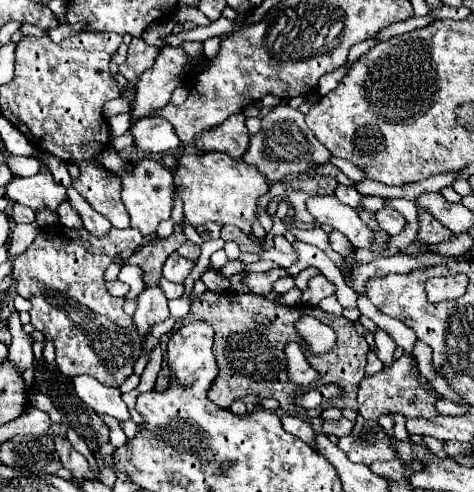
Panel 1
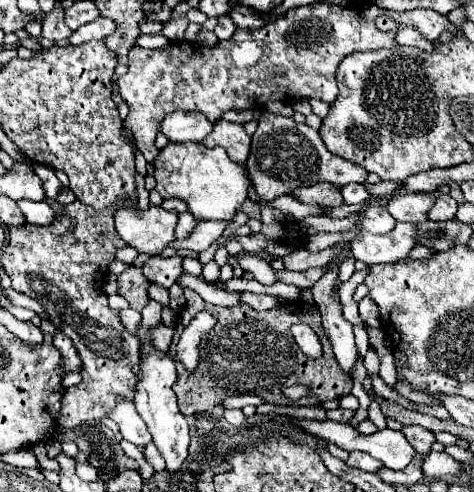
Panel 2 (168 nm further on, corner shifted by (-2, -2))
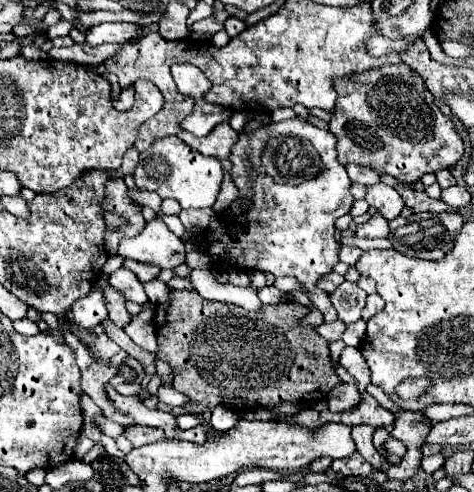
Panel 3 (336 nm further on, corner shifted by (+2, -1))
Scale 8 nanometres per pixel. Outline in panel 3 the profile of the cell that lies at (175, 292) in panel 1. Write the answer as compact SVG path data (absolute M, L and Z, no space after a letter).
M121 266L117 272L113 272L109 276L109 284L113 288L117 288L131 302L137 302L137 304L147 304L149 302L143 284L139 282L139 278L135 274L129 272L129 268L123 268Z

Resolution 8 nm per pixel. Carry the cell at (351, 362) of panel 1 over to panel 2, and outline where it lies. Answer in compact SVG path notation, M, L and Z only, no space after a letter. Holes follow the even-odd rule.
M185 291L187 293L187 303L185 307L179 311L179 317L177 317L177 332L173 336L171 346L167 352L167 355L174 360L177 369L177 380L173 384L173 391L177 395L177 403L179 403L179 411L183 415L197 415L197 413L209 413L213 407L217 407L225 397L229 395L243 395L243 393L253 393L257 397L261 397L263 401L269 401L269 403L275 403L275 405L287 405L289 399L285 397L283 389L285 387L291 387L291 385L305 385L309 387L309 395L303 401L303 405L313 405L313 403L323 403L323 401L329 401L329 399L341 399L343 395L349 395L351 393L351 387L353 387L353 381L351 377L347 377L341 369L339 369L339 363L335 361L335 355L331 351L331 343L327 341L327 337L323 339L323 357L321 359L309 359L305 357L301 351L297 351L297 343L289 331L289 327L293 323L307 323L311 327L315 327L317 335L323 337L323 327L321 327L321 313L315 305L307 305L303 301L293 301L293 303L283 303L279 305L277 309L269 309L269 311L255 311L253 307L249 305L237 305L237 307L215 307L215 305L209 305L205 301L201 301L201 297L195 293L195 291ZM199 309L207 309L209 313L215 315L217 323L215 327L205 333L201 337L201 343L199 343L199 351L201 351L201 359L203 359L203 373L201 371L195 371L195 373L189 373L181 362L176 357L176 344L179 340L180 333L191 323L191 319L195 317L195 311Z

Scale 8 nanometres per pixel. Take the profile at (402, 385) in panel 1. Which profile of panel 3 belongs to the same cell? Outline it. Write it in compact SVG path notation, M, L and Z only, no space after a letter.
M367 424L353 426L353 440L355 440L361 456L367 456L367 462L371 462L375 468L381 468L385 472L389 466L383 464L383 458L379 456L377 448L373 446L373 432L375 432L375 428L367 428Z

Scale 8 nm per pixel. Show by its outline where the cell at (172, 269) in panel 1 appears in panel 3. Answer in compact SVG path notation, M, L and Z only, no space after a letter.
M125 260L123 262L141 282L149 282L149 280L155 280L161 272L161 268L155 268L155 264L139 264L137 260Z

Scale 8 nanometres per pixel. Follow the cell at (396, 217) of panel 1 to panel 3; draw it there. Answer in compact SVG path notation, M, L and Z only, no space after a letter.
M375 212L365 224L359 224L355 230L359 238L387 238L387 232L389 232L387 220L379 216L379 212Z

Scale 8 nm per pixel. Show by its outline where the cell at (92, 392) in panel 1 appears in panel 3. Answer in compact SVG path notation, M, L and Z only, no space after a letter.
M129 426L124 428L123 435L132 442L135 448L149 444L151 438L165 438L165 432L147 426Z

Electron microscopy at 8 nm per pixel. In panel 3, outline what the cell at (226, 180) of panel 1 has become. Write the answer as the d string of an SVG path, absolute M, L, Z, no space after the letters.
M177 136L159 138L153 146L141 152L141 162L135 168L135 184L139 190L157 192L161 198L175 198L183 208L213 208L223 182L223 166L215 156L203 156L187 146Z

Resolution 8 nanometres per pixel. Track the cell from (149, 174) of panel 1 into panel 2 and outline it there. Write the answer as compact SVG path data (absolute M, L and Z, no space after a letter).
M151 205L147 211L119 209L115 213L115 229L123 241L147 255L161 255L175 241L177 213Z

